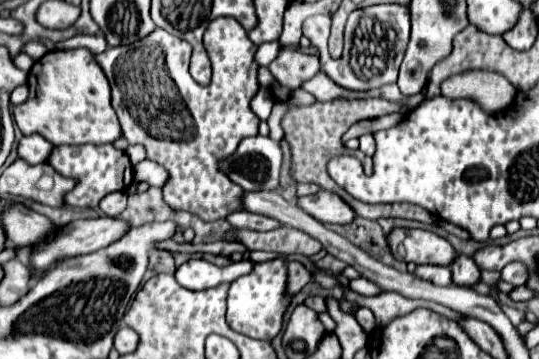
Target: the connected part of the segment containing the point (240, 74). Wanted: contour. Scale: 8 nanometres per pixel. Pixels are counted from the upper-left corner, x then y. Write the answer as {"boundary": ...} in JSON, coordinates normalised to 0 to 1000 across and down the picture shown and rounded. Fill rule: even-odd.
{"boundary":[[[436,50],[391,56],[377,120],[395,173],[395,223],[388,240],[369,240],[351,206],[351,117],[299,78],[258,111],[258,123],[243,123],[243,134],[199,134],[176,162],[206,234],[210,301],[224,340],[228,379],[239,401],[262,401],[273,423],[273,446],[299,457],[317,490],[302,518],[306,563],[317,579],[347,585],[380,618],[395,618],[417,607],[421,591],[443,585],[443,546],[451,529],[429,513],[421,490],[410,490],[403,451],[429,435],[443,390],[477,373],[481,329],[462,301],[466,273],[481,251],[477,178],[469,167],[477,128],[458,111],[455,78]],[[299,173],[325,228],[343,306],[314,301],[314,279],[273,279],[273,217],[284,217],[280,234],[288,234],[288,256],[299,251]]]}

